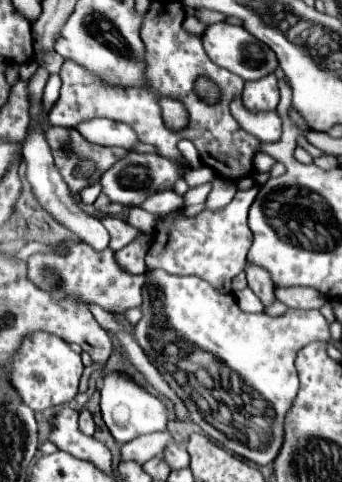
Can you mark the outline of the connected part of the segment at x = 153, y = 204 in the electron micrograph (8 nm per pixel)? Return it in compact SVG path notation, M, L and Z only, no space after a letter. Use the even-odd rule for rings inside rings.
M166 191L166 193L154 193L154 197L148 197L138 207L148 213L154 213L154 215L166 215L174 209L180 209L182 203L184 203L184 199L180 195L176 195L174 191Z

